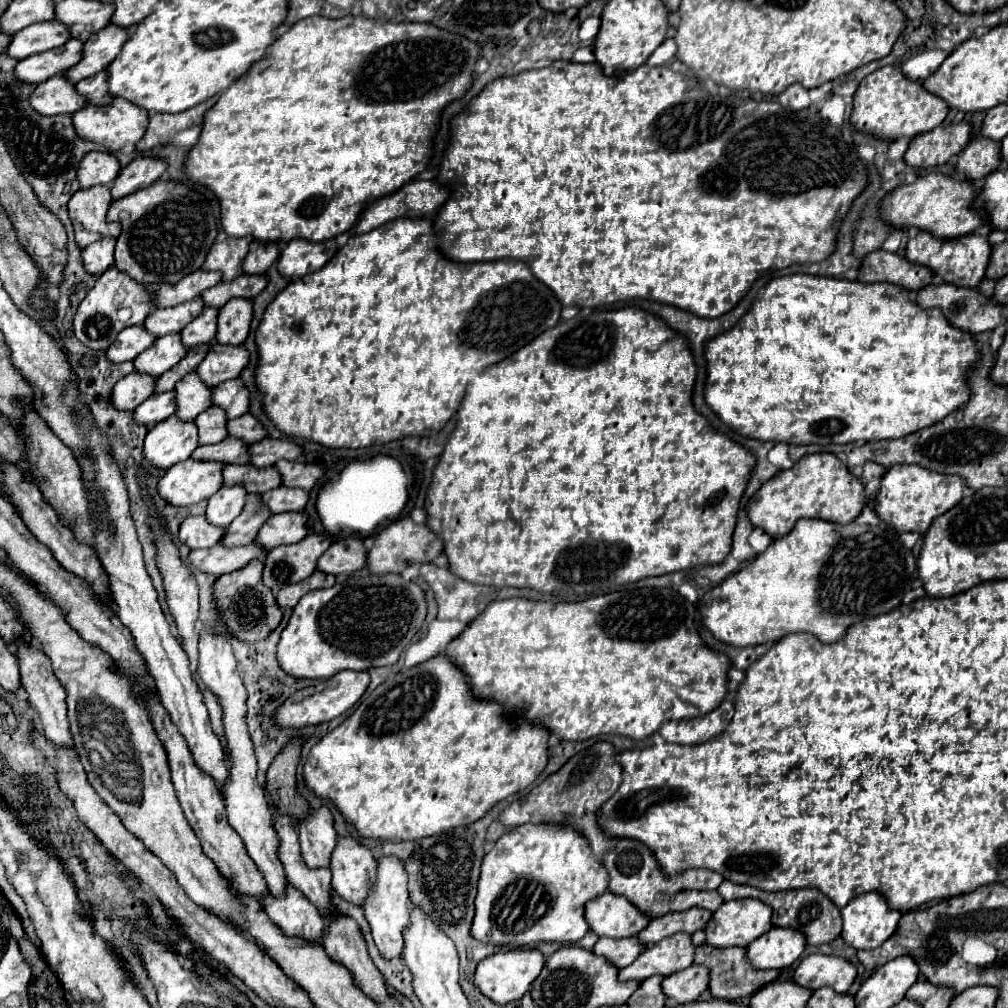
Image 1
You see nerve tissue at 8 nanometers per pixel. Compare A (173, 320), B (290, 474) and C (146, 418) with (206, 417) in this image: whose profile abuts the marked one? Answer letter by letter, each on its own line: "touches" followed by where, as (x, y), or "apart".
A: apart
B: apart
C: apart

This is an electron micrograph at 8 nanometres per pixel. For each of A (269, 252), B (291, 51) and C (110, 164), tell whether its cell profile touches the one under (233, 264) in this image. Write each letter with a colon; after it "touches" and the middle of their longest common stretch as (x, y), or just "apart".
A: touches (244, 257)
B: touches (238, 237)
C: apart

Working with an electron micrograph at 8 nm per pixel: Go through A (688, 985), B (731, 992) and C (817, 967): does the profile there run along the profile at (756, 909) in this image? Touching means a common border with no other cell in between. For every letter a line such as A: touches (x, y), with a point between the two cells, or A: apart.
A: apart
B: touches (723, 947)
C: apart

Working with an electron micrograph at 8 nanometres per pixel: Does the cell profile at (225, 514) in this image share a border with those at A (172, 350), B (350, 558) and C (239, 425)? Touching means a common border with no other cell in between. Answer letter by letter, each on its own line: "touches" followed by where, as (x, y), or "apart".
A: apart
B: apart
C: apart

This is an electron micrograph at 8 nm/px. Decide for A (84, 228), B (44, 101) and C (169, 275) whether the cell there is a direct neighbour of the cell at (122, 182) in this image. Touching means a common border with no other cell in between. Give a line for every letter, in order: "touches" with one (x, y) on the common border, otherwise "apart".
A: touches (110, 193)
B: apart
C: touches (138, 189)

